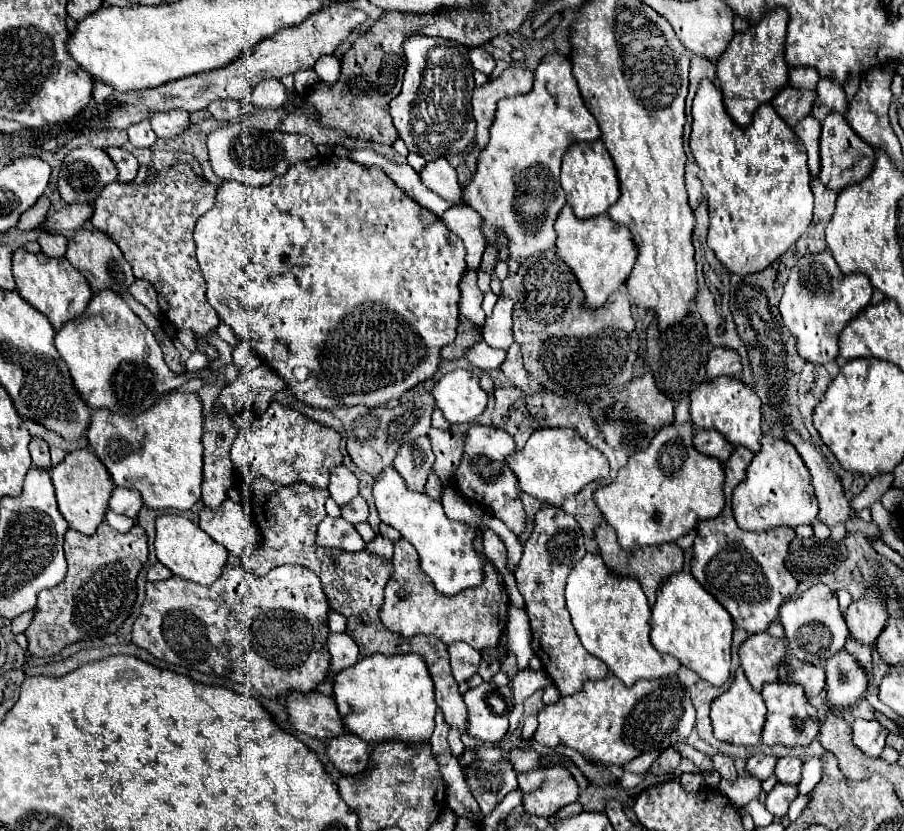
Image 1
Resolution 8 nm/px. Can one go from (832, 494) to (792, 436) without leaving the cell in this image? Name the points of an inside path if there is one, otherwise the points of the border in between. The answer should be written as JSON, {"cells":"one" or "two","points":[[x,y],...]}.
{"cells":"one","points":[[814,465]]}

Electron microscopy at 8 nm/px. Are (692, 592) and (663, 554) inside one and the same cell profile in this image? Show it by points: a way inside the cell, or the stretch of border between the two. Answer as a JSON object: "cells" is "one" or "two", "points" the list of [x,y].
{"cells":"two","points":[[651,606],[656,602],[656,593],[662,581],[667,576],[672,576],[682,571]]}

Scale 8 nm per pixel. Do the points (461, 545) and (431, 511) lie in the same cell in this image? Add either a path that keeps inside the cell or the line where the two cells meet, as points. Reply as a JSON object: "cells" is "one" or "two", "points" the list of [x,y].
{"cells":"one","points":[[434,539]]}

